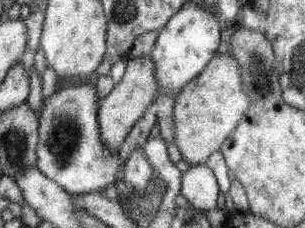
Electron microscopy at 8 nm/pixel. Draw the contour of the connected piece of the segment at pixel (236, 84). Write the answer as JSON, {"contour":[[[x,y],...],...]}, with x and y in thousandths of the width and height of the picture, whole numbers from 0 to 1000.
{"contour":[[[751,224],[711,232],[705,250],[669,294],[669,307],[636,338],[623,364],[607,368],[597,395],[570,421],[567,531],[570,531],[570,636],[597,680],[600,724],[646,724],[672,715],[695,671],[715,662],[741,601],[774,561],[784,526],[813,482],[816,421],[793,377],[790,316],[777,263]]]}

